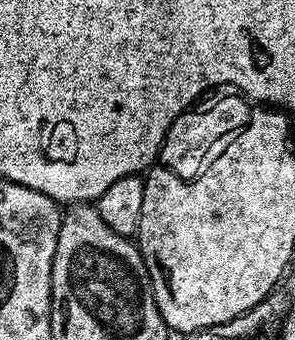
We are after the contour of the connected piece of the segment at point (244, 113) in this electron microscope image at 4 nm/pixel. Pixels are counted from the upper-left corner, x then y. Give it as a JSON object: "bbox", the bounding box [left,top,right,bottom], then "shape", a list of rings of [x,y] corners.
{"bbox":[160,92,251,180],"shape":[[[226,92],[223,98],[215,100],[211,106],[206,106],[203,110],[191,108],[185,110],[168,128],[166,139],[162,145],[160,155],[161,165],[171,170],[177,178],[193,180],[199,178],[211,162],[219,149],[222,137],[233,135],[235,130],[242,130],[250,119],[251,103],[243,95],[237,92]]]}

